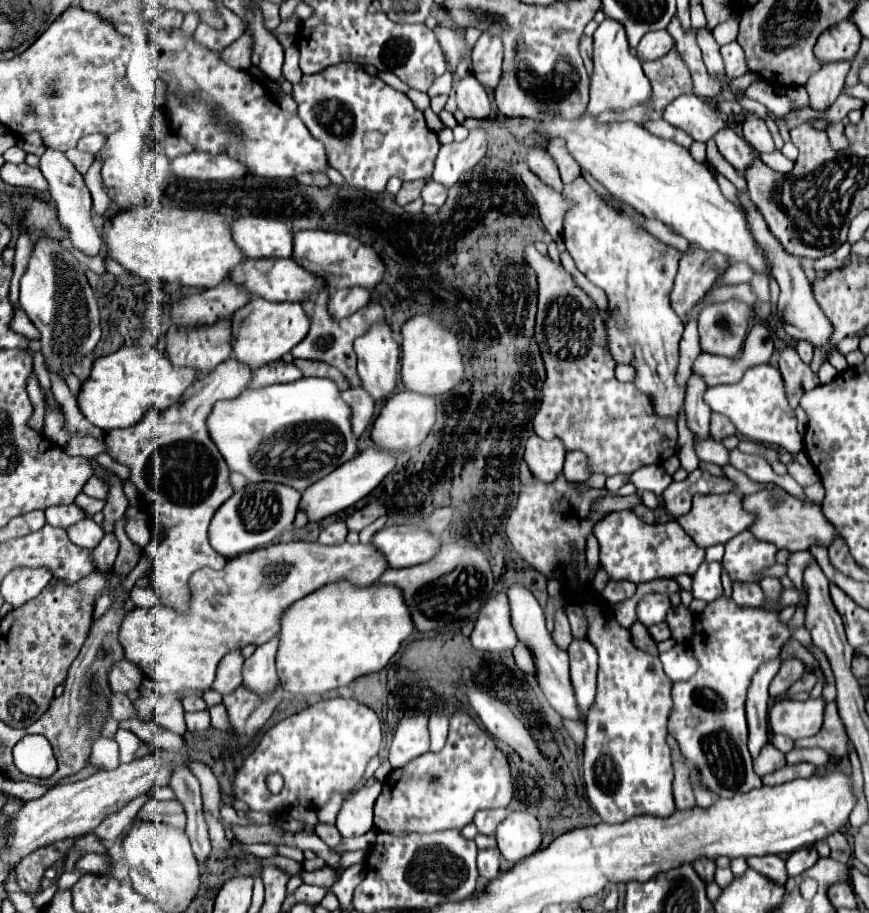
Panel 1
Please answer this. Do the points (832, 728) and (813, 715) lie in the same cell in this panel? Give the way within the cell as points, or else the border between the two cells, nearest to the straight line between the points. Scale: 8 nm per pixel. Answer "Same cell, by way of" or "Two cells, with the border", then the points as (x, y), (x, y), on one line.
Two cells, with the border (796, 741), (798, 739), (816, 736), (817, 732), (821, 731), (824, 722), (824, 711), (826, 708), (826, 703)

